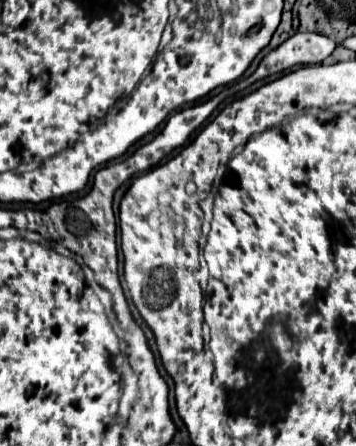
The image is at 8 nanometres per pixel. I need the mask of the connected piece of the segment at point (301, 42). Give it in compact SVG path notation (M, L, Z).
M295 33L261 59L261 65L253 73L253 83L263 77L281 73L293 65L321 63L325 57L329 57L333 53L335 47L337 47L337 43L325 35Z

